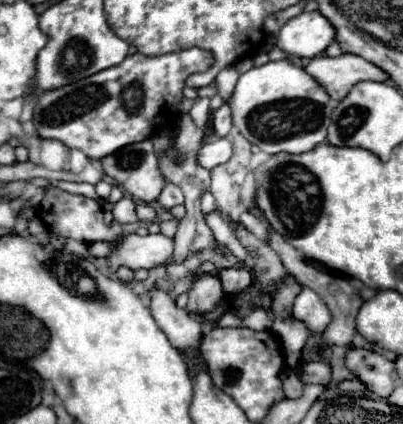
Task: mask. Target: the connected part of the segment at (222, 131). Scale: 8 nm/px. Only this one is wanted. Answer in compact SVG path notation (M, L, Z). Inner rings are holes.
M225 102L219 110L213 112L211 118L211 130L215 136L227 136L233 130L233 118L231 118L231 106Z

